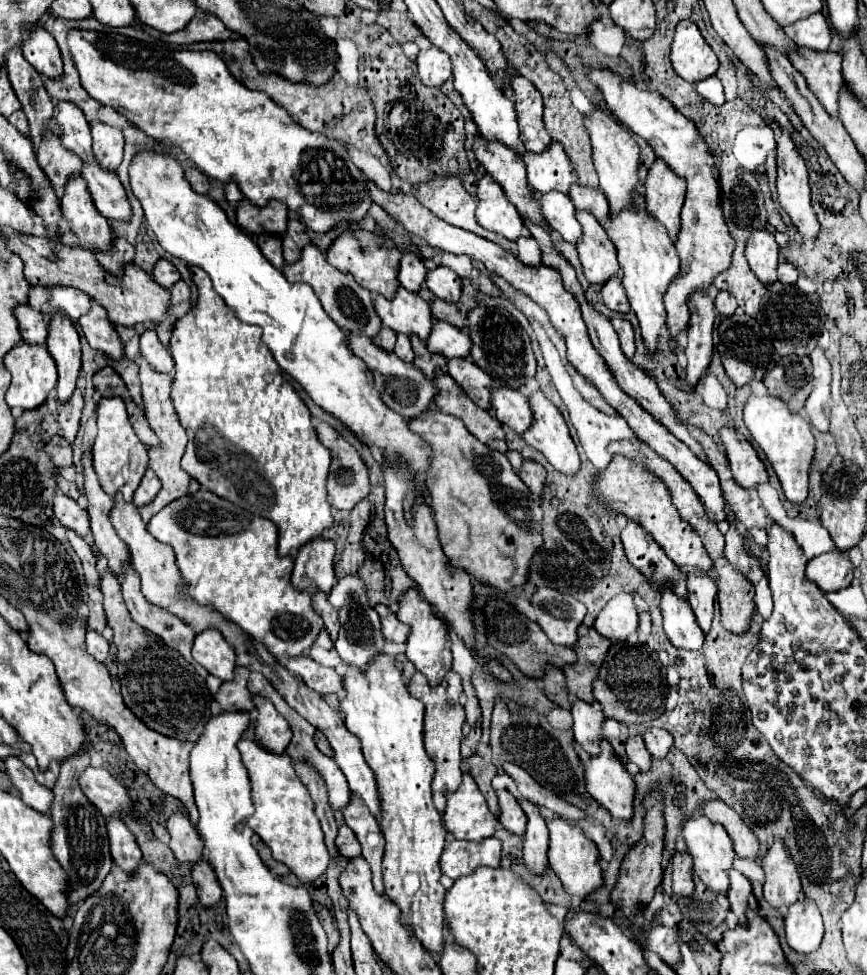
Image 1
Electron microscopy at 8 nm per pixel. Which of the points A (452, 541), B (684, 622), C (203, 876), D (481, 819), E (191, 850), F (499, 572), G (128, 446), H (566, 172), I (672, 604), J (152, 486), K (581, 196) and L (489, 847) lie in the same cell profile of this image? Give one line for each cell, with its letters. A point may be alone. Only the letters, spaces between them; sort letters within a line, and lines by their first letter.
A F
B I
C
D
E
G
H
J
K
L

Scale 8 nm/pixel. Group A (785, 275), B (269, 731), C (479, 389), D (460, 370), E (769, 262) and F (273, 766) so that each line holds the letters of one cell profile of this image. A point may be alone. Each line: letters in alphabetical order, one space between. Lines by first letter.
A
B
C D
E
F

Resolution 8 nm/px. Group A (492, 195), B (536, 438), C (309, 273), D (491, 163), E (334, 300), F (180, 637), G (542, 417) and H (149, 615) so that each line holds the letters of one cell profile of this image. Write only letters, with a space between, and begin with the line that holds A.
A
B G
C E
D
F H

